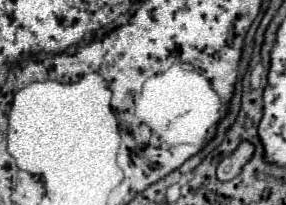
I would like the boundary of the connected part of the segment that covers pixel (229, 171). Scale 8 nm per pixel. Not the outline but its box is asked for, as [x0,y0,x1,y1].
[218,141,254,181]

